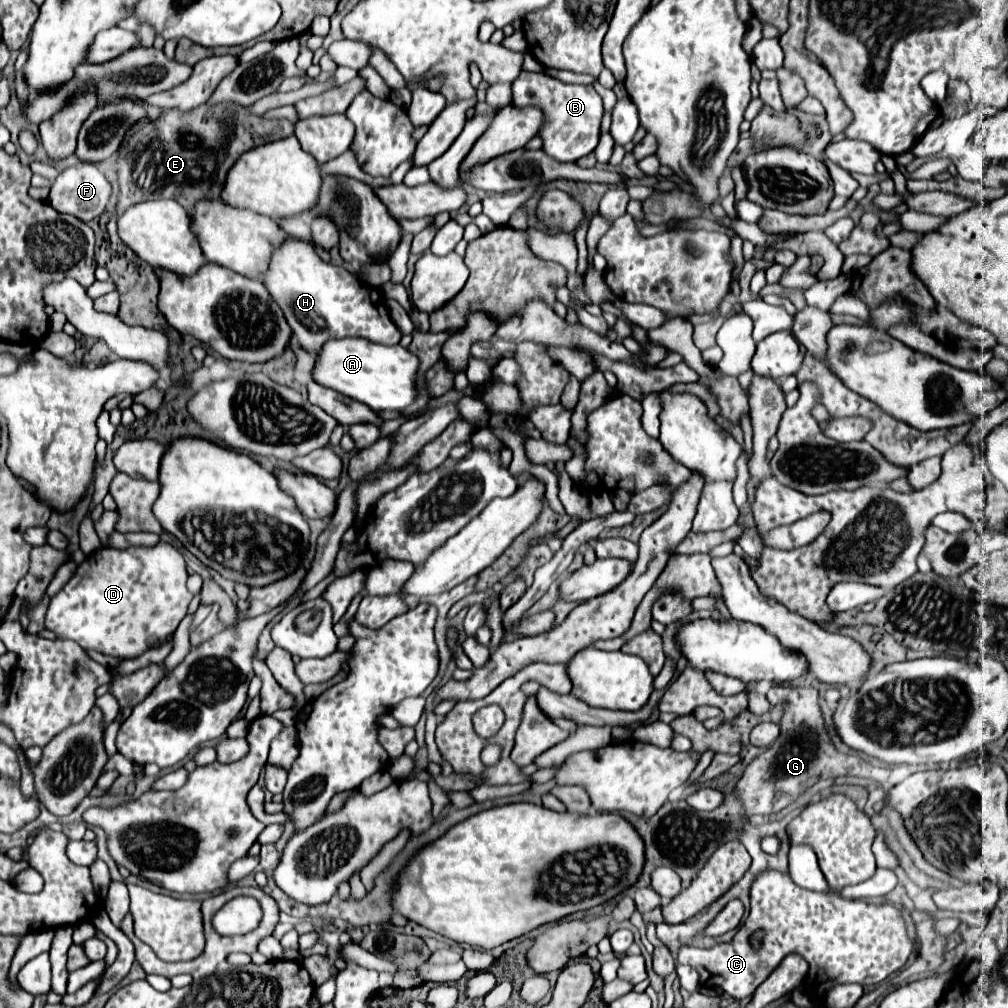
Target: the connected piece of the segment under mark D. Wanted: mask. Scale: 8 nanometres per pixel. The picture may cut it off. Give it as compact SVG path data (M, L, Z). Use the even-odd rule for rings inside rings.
M164 541L154 547L102 547L76 569L64 589L50 601L46 613L46 629L54 631L60 639L76 641L82 649L94 649L104 655L116 655L126 659L138 657L160 641L164 641L166 635L174 633L178 623L184 619L188 603L192 601L192 593L186 587L186 579L188 573L184 557Z

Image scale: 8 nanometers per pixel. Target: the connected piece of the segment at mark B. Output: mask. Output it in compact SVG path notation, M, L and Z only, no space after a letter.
M522 71L512 83L512 105L538 107L544 113L544 123L538 131L542 151L556 161L576 161L594 151L600 137L602 99L592 85L566 85L546 73Z

